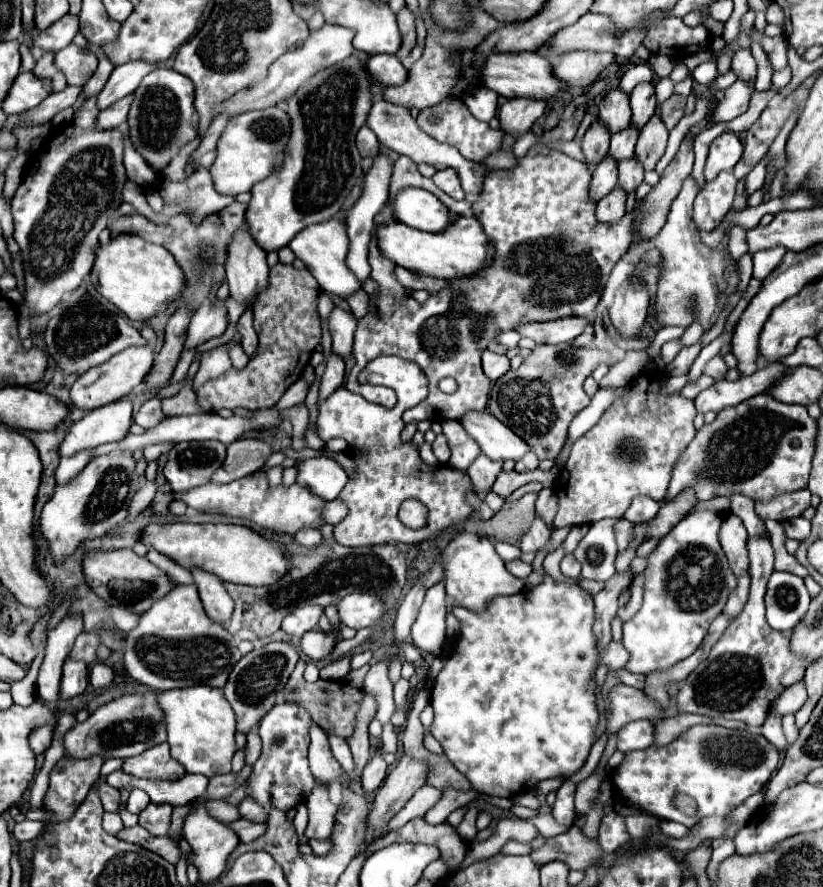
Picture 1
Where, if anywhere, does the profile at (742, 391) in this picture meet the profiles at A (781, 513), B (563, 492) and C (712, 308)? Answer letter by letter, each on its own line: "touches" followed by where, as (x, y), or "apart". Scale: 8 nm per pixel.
A: apart
B: touches (694, 406)
C: apart

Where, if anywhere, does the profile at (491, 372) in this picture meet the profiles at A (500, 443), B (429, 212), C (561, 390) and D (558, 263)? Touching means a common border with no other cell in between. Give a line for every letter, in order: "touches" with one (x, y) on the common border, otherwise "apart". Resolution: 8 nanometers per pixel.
A: apart
B: apart
C: touches (501, 375)
D: touches (482, 368)

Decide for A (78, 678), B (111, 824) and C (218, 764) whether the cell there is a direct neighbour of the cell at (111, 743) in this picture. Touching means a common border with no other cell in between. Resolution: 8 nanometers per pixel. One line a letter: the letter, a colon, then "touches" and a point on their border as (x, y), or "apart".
A: apart
B: apart
C: touches (162, 715)

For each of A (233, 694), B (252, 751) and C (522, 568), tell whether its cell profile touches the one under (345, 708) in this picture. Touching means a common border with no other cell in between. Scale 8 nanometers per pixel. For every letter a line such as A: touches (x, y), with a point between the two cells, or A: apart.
A: touches (291, 673)
B: apart
C: apart

